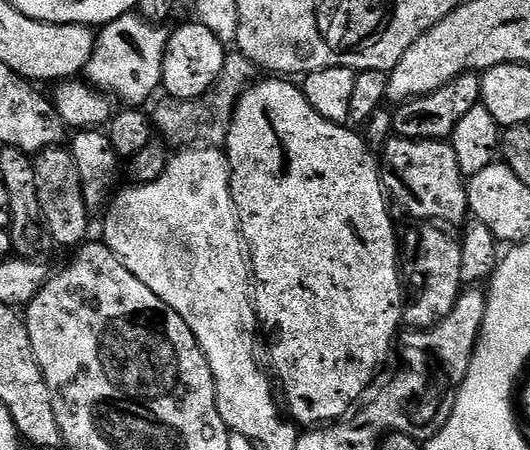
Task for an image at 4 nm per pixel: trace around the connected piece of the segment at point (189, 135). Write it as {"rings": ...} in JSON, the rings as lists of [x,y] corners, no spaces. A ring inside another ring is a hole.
{"rings":[[[228,53],[225,54],[224,68],[218,81],[202,97],[197,99],[164,97],[156,107],[156,115],[154,111],[154,127],[159,138],[176,149],[187,149],[197,145],[219,148],[227,144],[232,114],[236,112],[236,101],[244,94],[250,83],[248,70],[250,64],[243,55]]]}

